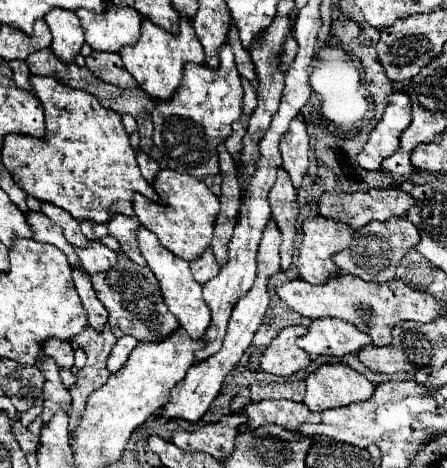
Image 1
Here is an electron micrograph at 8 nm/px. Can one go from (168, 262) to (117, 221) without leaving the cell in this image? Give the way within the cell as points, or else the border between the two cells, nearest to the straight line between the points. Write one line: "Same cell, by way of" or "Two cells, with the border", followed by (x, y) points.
Two cells, with the border (141, 226), (137, 230), (137, 242), (140, 253), (142, 254), (142, 257), (146, 260), (147, 266)

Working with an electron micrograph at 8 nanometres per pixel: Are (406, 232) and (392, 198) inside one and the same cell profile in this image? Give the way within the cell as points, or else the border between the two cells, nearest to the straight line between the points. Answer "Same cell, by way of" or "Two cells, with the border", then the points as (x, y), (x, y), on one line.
Two cells, with the border (355, 232), (359, 231), (362, 227), (364, 227), (364, 225), (369, 225), (372, 221), (387, 221), (391, 218), (406, 217)

